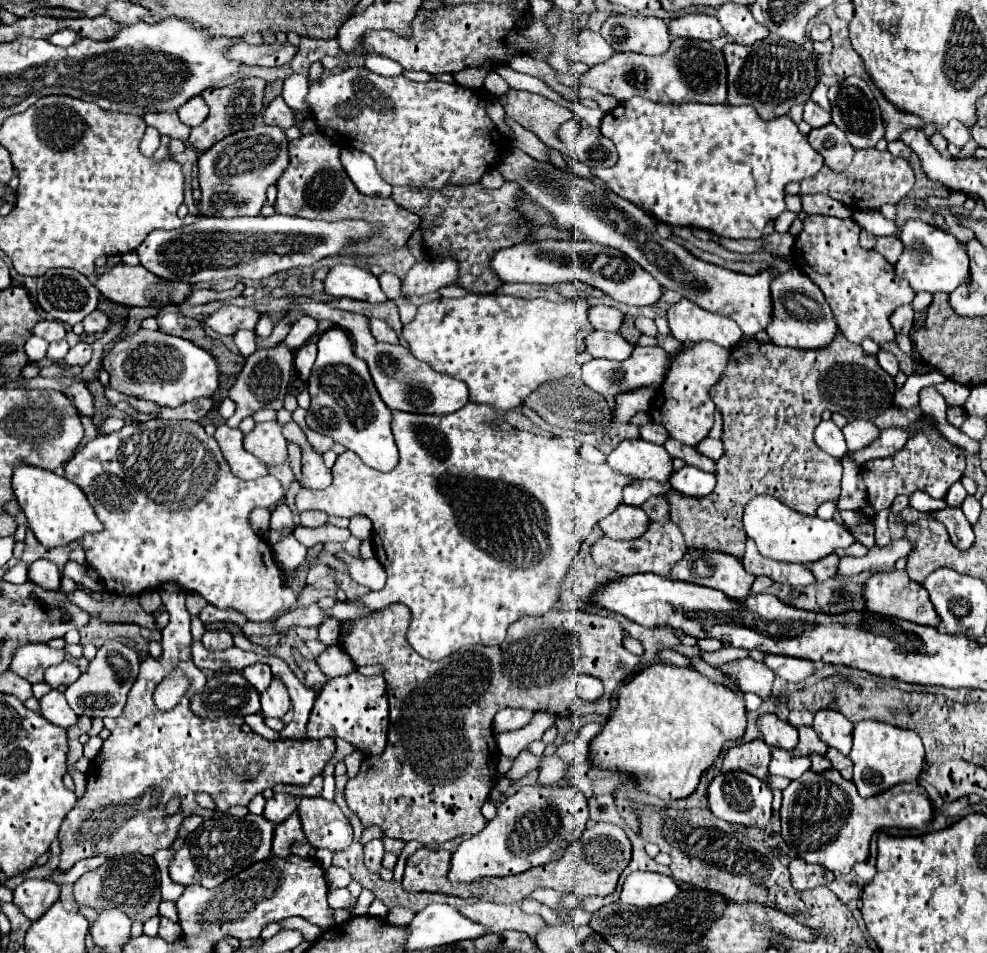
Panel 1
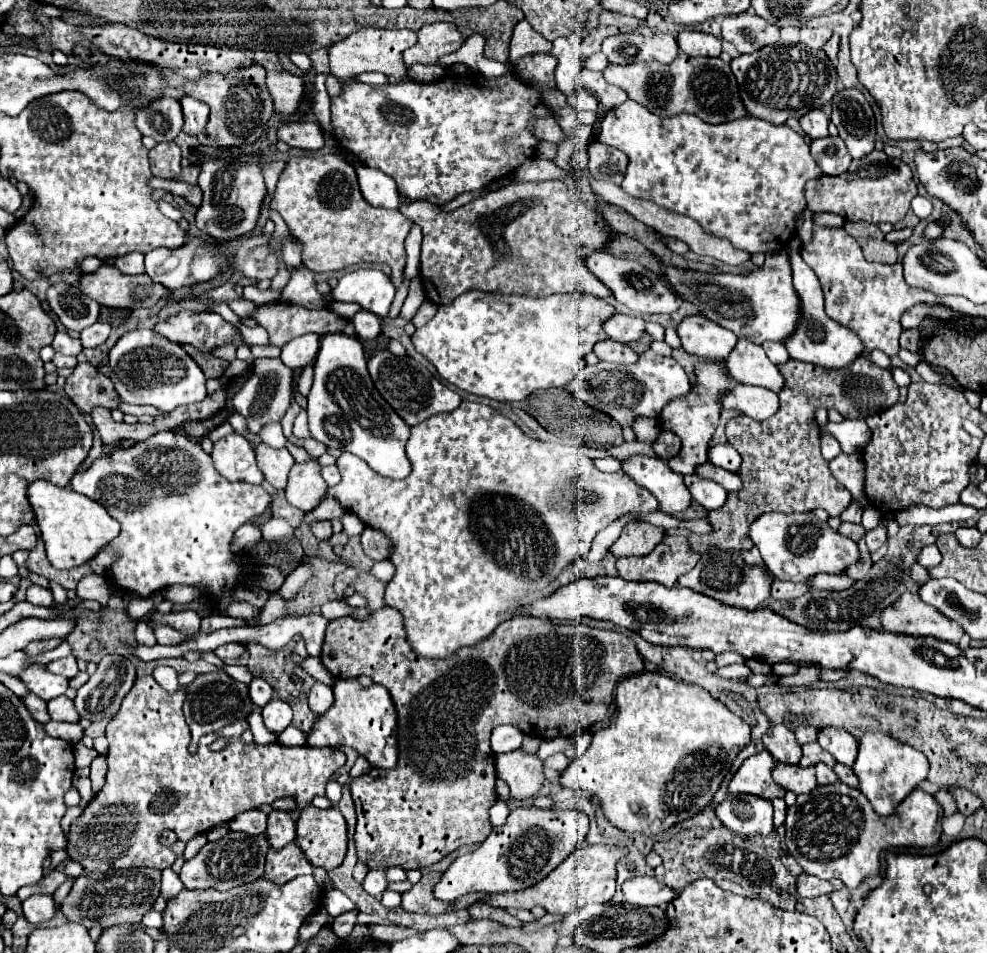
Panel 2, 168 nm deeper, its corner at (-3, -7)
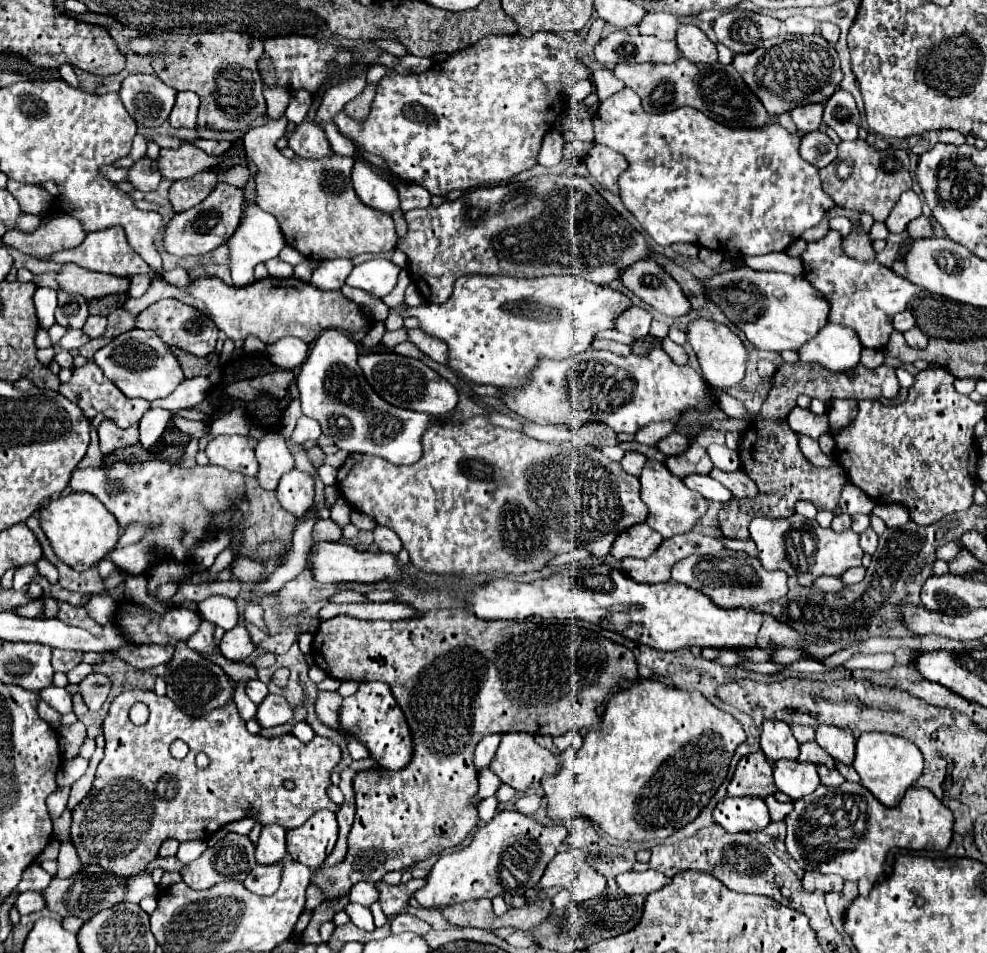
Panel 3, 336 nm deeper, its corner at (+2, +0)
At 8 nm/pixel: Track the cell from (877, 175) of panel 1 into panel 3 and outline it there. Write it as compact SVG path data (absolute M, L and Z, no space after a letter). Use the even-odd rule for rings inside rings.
M864 140L840 142L836 160L820 170L820 180L824 192L834 202L838 202L840 208L854 208L870 214L876 222L884 222L890 210L894 208L894 204L898 202L900 194L912 188L910 158L908 152L902 148L876 150L868 146Z

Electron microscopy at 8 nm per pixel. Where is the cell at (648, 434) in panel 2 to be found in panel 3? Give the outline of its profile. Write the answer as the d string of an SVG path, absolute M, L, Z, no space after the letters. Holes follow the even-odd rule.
M656 422L656 424L644 426L642 430L638 430L636 442L646 444L646 446L656 446L662 438L666 438L672 432L674 432L674 426L670 426L670 422Z

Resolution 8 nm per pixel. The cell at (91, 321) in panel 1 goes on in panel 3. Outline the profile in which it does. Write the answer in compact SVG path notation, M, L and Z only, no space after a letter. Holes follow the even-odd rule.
M90 316L90 318L86 320L86 324L84 324L82 330L86 330L86 334L88 334L90 338L102 336L104 330L106 330L106 316Z

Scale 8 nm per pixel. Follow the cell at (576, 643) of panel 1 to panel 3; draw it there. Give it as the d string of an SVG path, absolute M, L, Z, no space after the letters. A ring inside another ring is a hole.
M466 608L430 610L420 618L398 622L334 616L320 624L310 654L314 664L332 678L356 682L382 680L390 684L414 736L414 756L404 770L388 772L378 766L356 774L356 820L348 834L348 854L338 866L318 868L310 880L314 886L322 886L326 906L334 906L336 900L362 880L378 882L386 872L410 868L444 848L458 846L468 836L478 824L476 804L468 806L470 798L478 792L478 774L472 756L484 736L494 732L560 736L596 726L600 722L596 708L606 702L608 694L622 682L638 678L638 666L628 648L578 624L480 620Z

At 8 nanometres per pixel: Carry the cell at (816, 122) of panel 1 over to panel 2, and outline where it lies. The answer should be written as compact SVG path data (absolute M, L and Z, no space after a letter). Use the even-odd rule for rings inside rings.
M815 109L807 115L803 115L799 119L803 131L811 137L811 139L819 139L819 137L827 137L829 131L827 131L827 123L829 123L829 117L821 111L821 109Z

